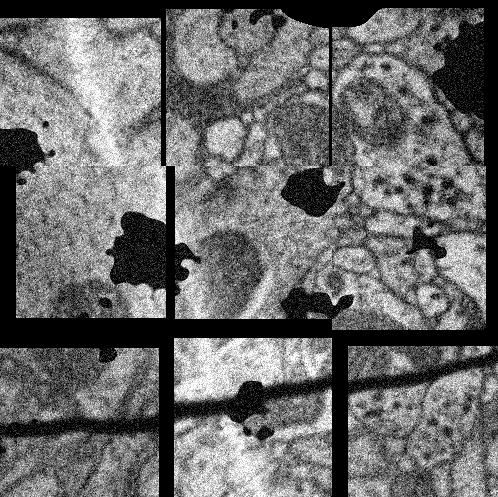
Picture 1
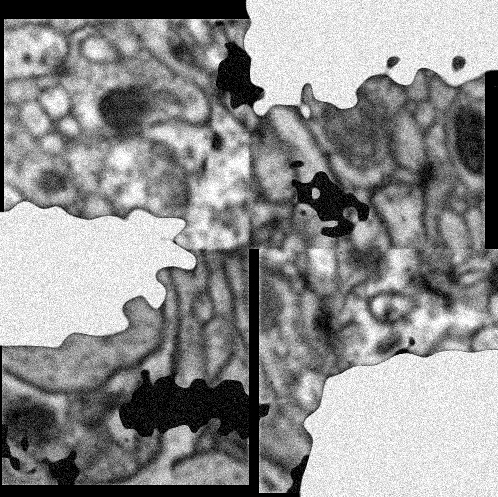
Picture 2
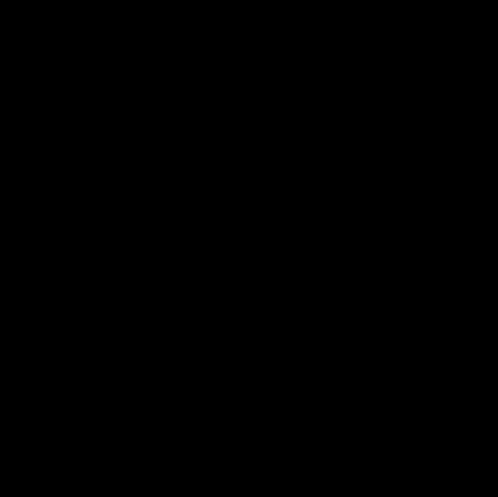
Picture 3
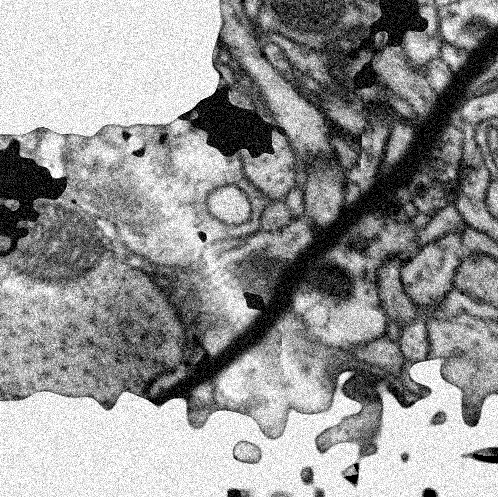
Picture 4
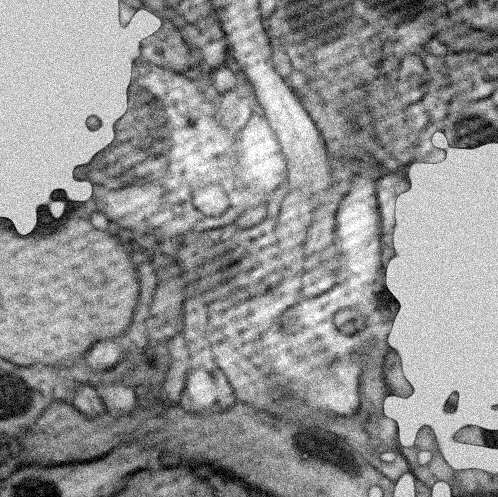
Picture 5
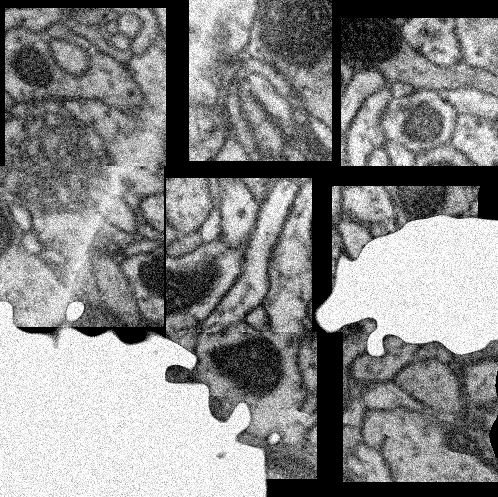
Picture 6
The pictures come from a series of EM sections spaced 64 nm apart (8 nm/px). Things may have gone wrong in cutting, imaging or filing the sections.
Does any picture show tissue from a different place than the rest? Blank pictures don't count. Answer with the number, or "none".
1

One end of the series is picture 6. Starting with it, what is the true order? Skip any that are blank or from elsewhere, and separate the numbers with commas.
6, 4, 5, 2

